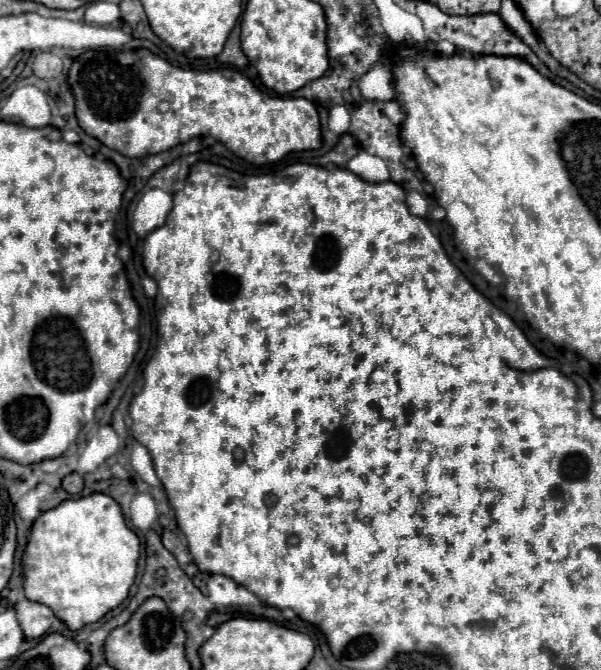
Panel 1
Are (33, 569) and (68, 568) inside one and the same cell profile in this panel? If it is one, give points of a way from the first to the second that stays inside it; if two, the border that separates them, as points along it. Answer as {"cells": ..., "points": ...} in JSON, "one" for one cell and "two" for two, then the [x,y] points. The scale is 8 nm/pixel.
{"cells":"one","points":[[51,562]]}

